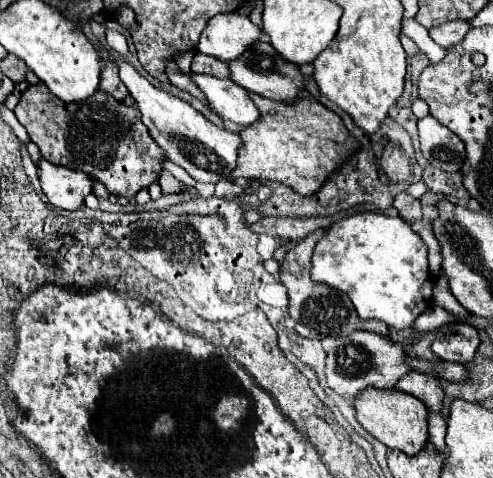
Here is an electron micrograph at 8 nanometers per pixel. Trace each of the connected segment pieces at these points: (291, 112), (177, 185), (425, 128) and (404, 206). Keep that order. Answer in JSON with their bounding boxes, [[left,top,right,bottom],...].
[[229,93,361,197],[159,171,185,195],[419,115,465,173],[393,193,421,225]]

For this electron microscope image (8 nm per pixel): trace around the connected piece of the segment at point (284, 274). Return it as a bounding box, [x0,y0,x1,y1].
[279,229,389,339]

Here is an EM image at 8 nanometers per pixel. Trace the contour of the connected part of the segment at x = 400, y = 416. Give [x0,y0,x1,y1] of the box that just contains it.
[355,387,429,455]

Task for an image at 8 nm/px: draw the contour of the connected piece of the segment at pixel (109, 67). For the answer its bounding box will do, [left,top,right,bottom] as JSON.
[99,61,129,101]

